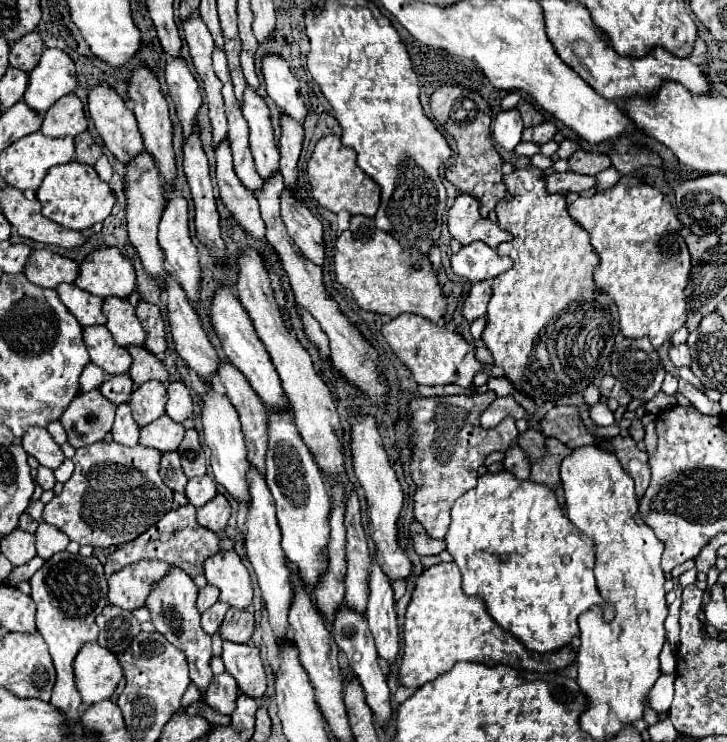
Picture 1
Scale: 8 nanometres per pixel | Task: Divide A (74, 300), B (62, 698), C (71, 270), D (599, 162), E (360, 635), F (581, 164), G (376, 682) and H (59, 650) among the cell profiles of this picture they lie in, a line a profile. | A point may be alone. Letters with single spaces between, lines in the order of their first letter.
A
B H
C
D F
E G

